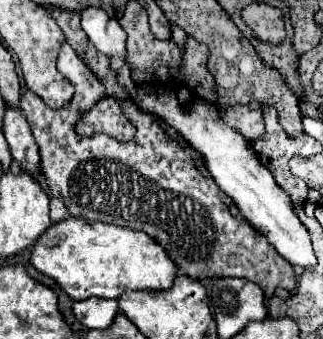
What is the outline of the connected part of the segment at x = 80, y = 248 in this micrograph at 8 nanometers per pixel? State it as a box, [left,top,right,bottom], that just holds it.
[29,218,177,300]

